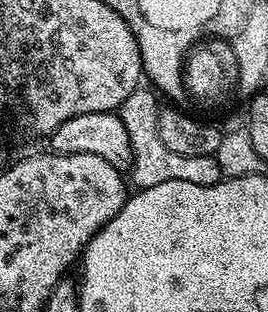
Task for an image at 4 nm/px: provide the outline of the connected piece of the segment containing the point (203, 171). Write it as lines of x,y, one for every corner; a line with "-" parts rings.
140,88
135,90
125,104
121,104
117,111
121,124
125,124
125,132
129,132
129,144
133,144
133,160
129,178
136,187
153,188
153,184
165,184
165,180
189,180
189,184
217,184
223,178
221,168
212,155
205,156
180,156
165,148
161,141
159,131
160,99
150,89

